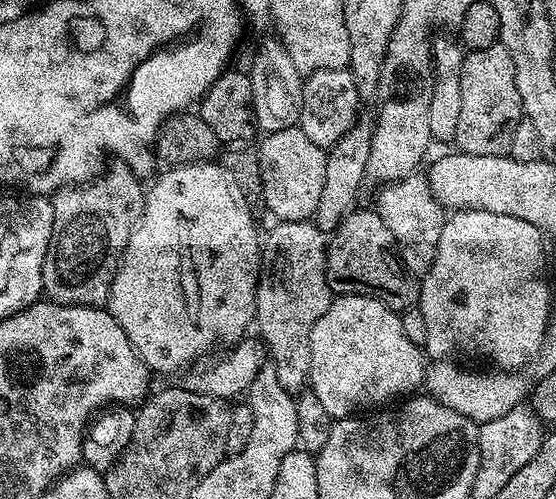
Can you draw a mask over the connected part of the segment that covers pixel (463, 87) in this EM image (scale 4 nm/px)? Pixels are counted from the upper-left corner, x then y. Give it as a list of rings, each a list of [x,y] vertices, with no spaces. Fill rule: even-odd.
[[[502,41],[488,48],[469,51],[460,68],[460,120],[453,145],[472,156],[507,156],[512,148],[512,132],[522,122],[522,101],[516,88],[516,64]]]

